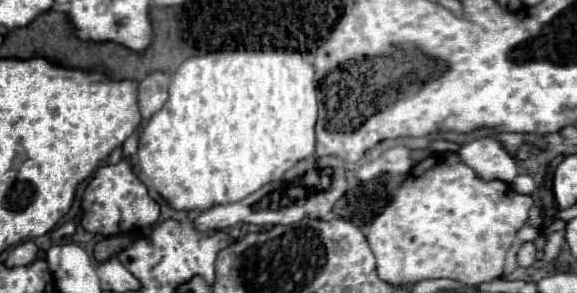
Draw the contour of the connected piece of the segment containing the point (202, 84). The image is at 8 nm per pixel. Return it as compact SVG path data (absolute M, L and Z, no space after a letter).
M214 50L206 54L194 54L194 58L186 58L178 64L176 74L170 76L170 98L164 108L156 112L148 124L138 132L138 168L144 184L154 190L162 200L174 210L208 210L218 204L240 202L246 196L254 194L268 182L280 180L294 164L304 158L314 156L316 152L316 120L318 120L318 100L316 100L316 84L314 84L314 66L316 52L282 52L282 50Z

